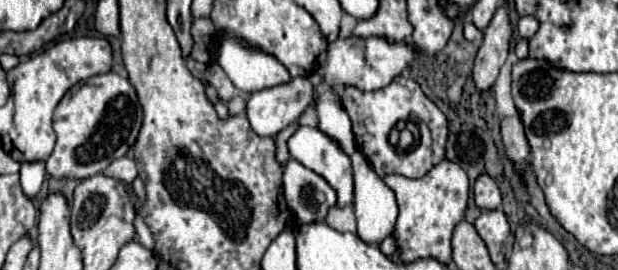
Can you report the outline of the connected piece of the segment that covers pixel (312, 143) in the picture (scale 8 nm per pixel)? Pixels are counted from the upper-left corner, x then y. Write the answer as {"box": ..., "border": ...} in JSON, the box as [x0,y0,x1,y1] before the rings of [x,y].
{"box":[288,127,354,207],"border":[[[298,127],[298,131],[290,137],[288,141],[288,149],[290,155],[300,161],[304,167],[316,171],[318,175],[322,175],[332,189],[336,191],[336,207],[348,207],[354,201],[354,183],[352,183],[352,165],[350,165],[350,157],[346,153],[342,153],[342,149],[338,147],[336,141],[332,141],[330,137],[326,137],[322,131],[318,129],[310,129],[310,127]]]}

